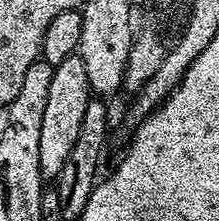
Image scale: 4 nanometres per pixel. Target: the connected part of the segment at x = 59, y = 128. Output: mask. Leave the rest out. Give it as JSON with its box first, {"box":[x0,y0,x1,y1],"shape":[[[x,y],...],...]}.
{"box":[41,54,93,181],"shape":[[[76,54],[65,58],[65,62],[54,65],[53,83],[49,85],[49,99],[41,121],[41,174],[44,181],[54,181],[65,166],[65,158],[73,151],[77,133],[81,130],[81,117],[85,106],[93,99],[89,86],[89,74],[85,74],[85,62]]]}

